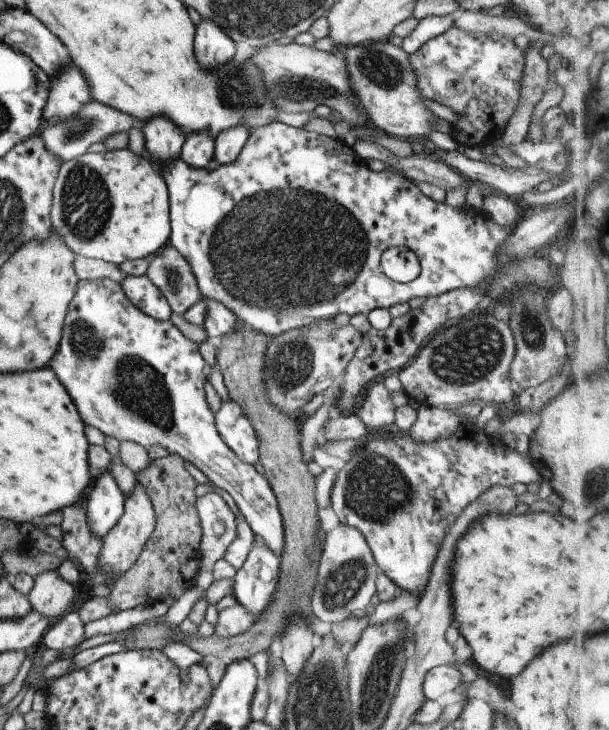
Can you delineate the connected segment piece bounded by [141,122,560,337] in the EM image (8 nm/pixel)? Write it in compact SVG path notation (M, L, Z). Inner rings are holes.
M272 122L267 124L267 126L263 126L261 128L257 128L250 132L250 135L247 137L245 144L239 150L239 154L235 157L235 160L231 160L229 164L219 164L215 166L212 170L205 170L205 168L191 168L191 166L187 166L179 156L173 160L173 162L167 162L165 166L157 166L155 162L151 162L151 156L149 156L149 152L147 152L147 148L143 148L141 152L141 156L148 160L152 165L156 167L158 173L161 175L161 178L165 181L167 192L168 192L168 211L169 211L169 220L170 220L170 233L168 236L168 243L178 250L179 254L183 256L183 260L189 264L189 270L193 272L193 276L195 276L195 280L197 282L197 288L199 289L200 296L203 298L211 298L211 300L215 300L215 302L219 302L221 306L225 306L235 318L239 318L243 324L247 324L249 328L253 328L255 332L259 332L259 334L263 334L266 336L279 336L279 334L283 334L283 332L287 332L289 330L297 330L297 328L303 328L303 326L309 326L309 324L313 324L315 320L325 320L325 318L333 318L337 316L337 314L347 314L347 316L353 316L353 314L366 314L373 310L373 308L389 308L389 306L393 306L393 304L401 304L401 302L409 302L411 298L421 298L421 296L425 296L425 298L433 298L433 296L439 296L439 294L443 294L443 292L449 292L449 290L457 290L457 288L479 288L485 296L489 296L493 302L505 302L506 298L509 295L511 290L519 290L519 286L521 288L525 288L527 284L529 284L529 288L535 288L537 292L545 292L547 295L552 294L558 287L560 280L558 279L558 265L556 262L551 262L546 255L541 257L541 255L531 254L530 256L521 256L521 258L515 258L515 260L511 260L507 266L501 266L499 264L499 258L497 258L497 252L499 252L499 248L507 242L507 234L503 231L503 227L494 223L493 220L489 218L484 212L479 211L475 212L475 210L469 210L469 208L453 208L445 203L437 203L429 197L426 197L424 194L421 194L421 190L417 188L415 183L412 183L401 174L394 172L393 170L386 168L379 172L375 172L367 167L363 160L356 154L355 150L353 150L352 146L348 146L342 140L337 138L327 138L327 136L321 136L321 134L317 134L316 132L306 131L303 129L295 128L288 126L283 123ZM391 247L402 247L407 248L407 250L411 250L413 254L415 254L419 266L420 271L419 274L409 282L399 283L387 278L383 272L381 272L381 266L379 266L379 261L381 258L381 254L385 252L388 248Z

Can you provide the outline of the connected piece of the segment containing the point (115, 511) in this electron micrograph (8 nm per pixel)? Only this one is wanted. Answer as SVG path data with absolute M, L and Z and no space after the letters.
M109 469L92 480L90 485L92 488L86 497L85 520L95 536L104 538L121 516L124 496Z

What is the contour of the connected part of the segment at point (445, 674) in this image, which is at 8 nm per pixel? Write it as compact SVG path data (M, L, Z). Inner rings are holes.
M451 662L439 665L425 674L422 682L422 693L425 700L435 701L444 691L459 690L461 684L463 682L459 668Z

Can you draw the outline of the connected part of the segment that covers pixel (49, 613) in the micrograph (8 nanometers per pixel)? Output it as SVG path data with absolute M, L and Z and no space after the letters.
M49 570L37 574L33 579L27 598L30 608L39 616L54 622L76 607L77 588L65 582L56 570Z

